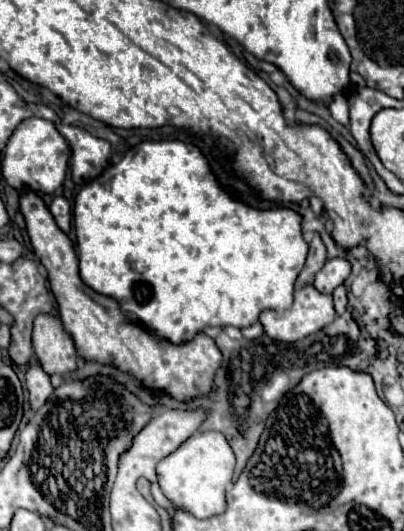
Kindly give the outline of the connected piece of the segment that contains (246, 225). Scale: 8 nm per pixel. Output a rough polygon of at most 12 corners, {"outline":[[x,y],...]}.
{"outline":[[181,140],[81,188],[81,278],[173,344],[293,304],[309,244]]}

